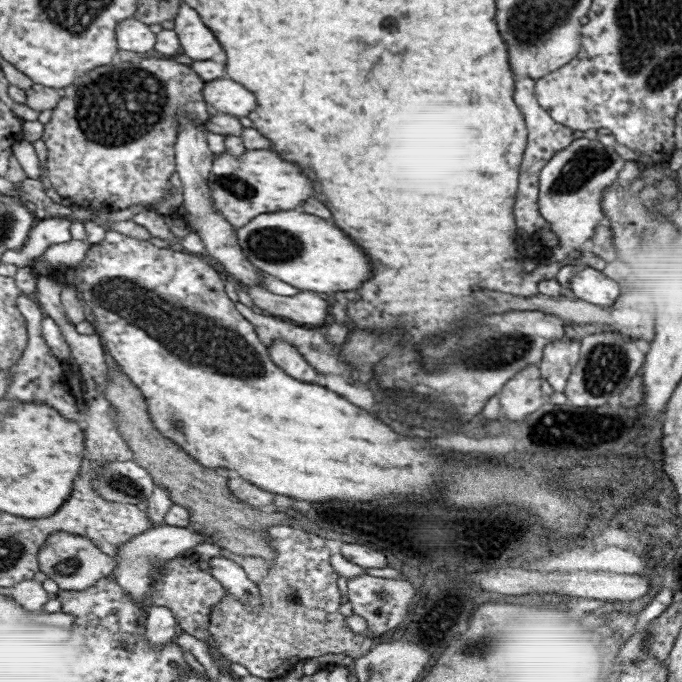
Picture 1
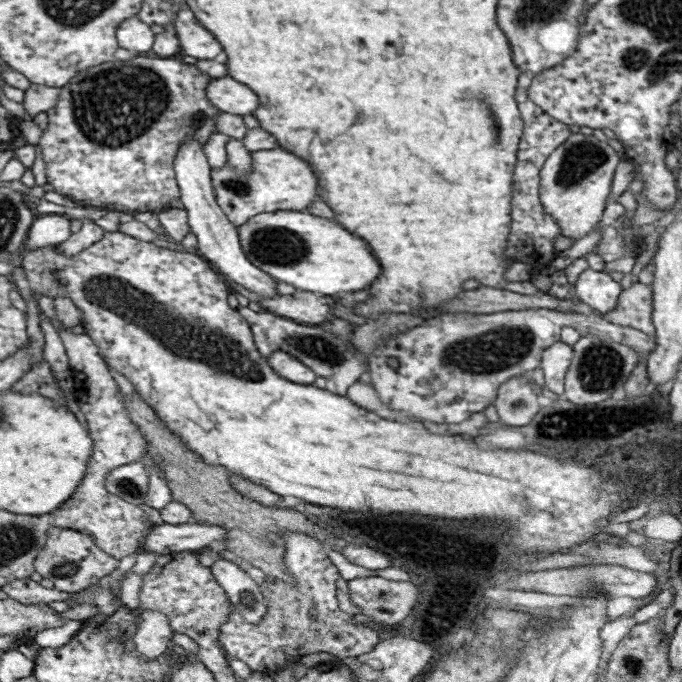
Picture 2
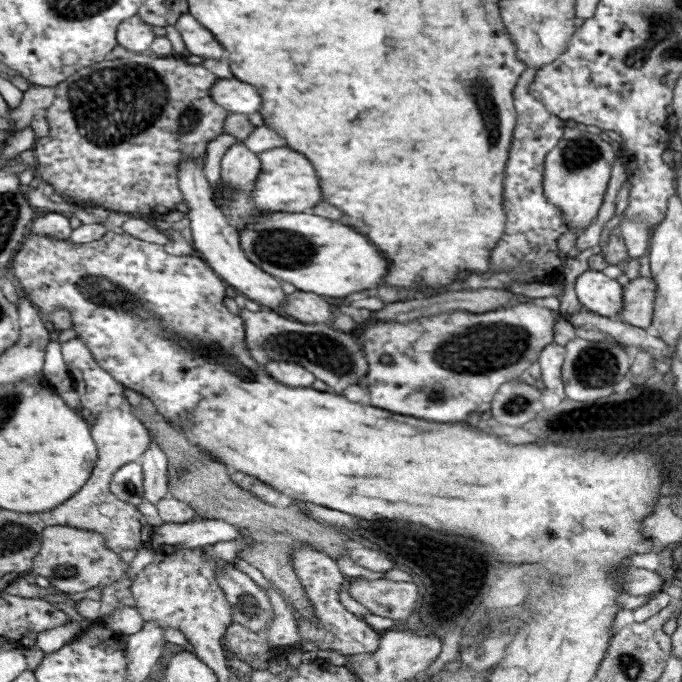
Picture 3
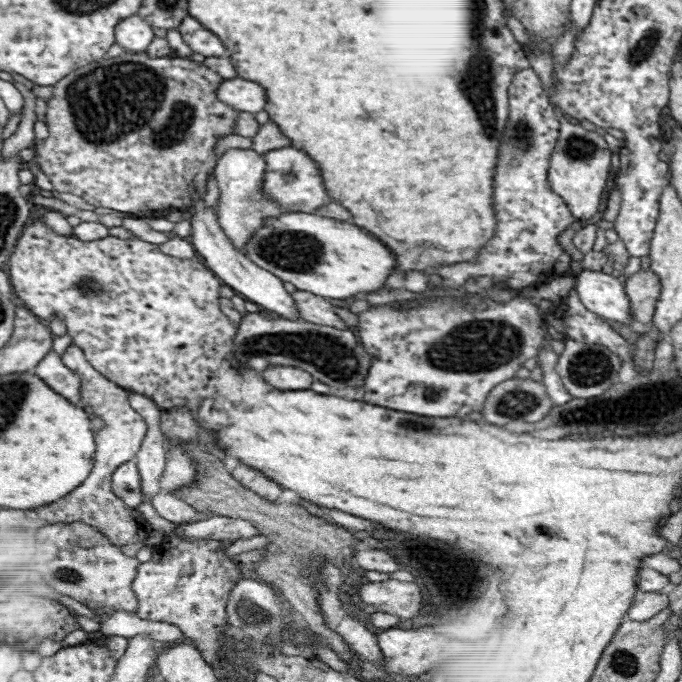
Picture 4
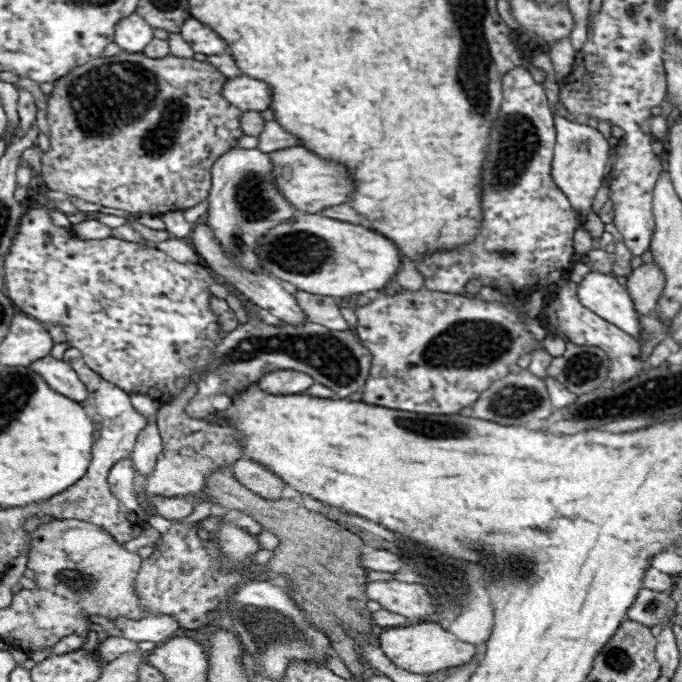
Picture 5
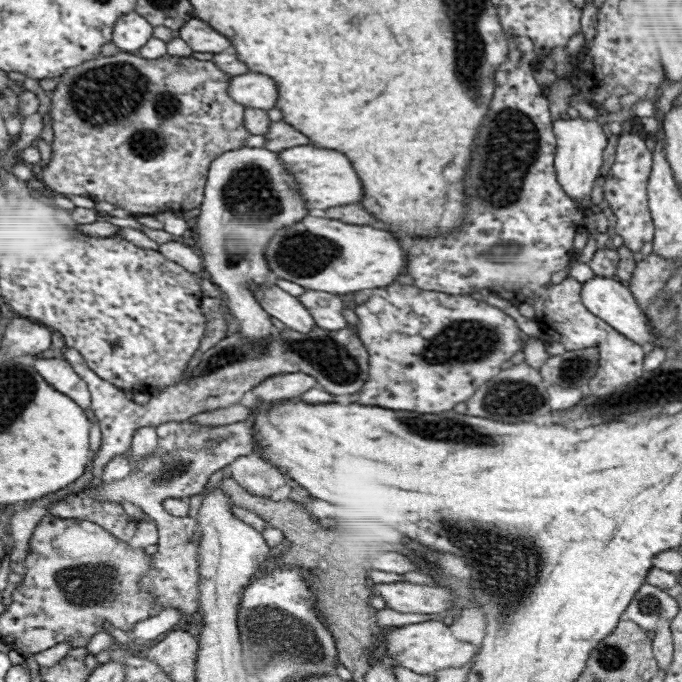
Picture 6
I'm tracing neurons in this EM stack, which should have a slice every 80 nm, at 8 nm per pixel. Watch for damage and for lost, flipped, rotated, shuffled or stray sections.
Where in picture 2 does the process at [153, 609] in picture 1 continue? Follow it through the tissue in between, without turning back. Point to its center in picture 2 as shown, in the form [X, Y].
[156, 634]

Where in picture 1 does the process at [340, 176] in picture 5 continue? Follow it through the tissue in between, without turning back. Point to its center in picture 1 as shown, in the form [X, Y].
[258, 183]

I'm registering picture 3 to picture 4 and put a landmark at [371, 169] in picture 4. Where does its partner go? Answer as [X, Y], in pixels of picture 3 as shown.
[371, 169]

